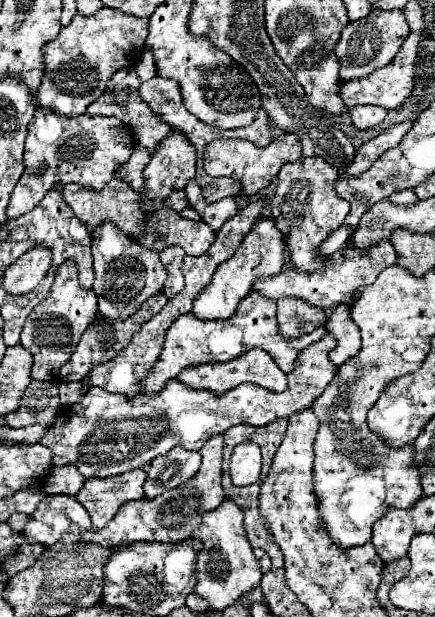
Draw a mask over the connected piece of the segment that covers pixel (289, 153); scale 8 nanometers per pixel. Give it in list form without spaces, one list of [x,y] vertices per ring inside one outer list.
[[[295,132],[279,134],[269,146],[259,148],[249,140],[213,140],[203,152],[203,168],[209,176],[229,176],[241,182],[239,194],[253,196],[271,184],[283,164],[295,162],[301,158],[299,136]]]

